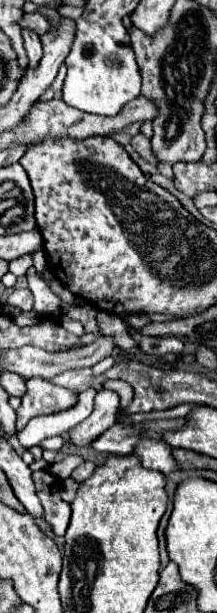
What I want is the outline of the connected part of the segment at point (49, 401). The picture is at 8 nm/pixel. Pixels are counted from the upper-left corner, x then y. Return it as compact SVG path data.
M29 379L27 393L17 407L17 431L21 431L31 417L69 409L71 405L75 405L75 401L77 395L69 393L69 389L47 383L45 379Z

